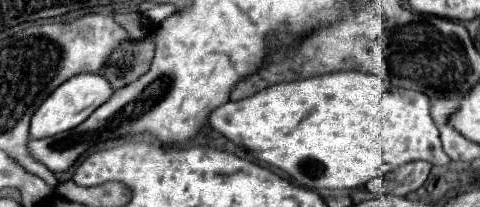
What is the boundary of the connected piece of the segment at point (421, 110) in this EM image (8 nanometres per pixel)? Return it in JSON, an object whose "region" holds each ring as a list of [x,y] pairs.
{"region":[[[335,72],[327,76],[315,76],[307,80],[283,82],[247,100],[229,102],[215,108],[209,116],[211,128],[227,136],[237,146],[251,152],[261,150],[267,156],[267,164],[287,172],[297,184],[307,188],[349,190],[365,186],[377,176],[407,164],[425,160],[433,166],[447,166],[451,158],[445,156],[439,140],[439,130],[431,120],[431,100],[421,92],[411,92],[393,86],[373,74],[363,72]]]}

